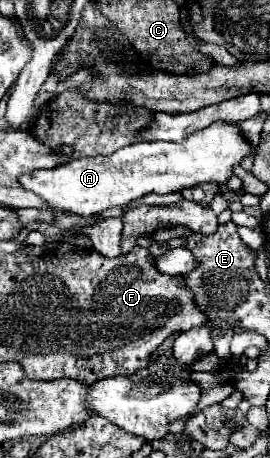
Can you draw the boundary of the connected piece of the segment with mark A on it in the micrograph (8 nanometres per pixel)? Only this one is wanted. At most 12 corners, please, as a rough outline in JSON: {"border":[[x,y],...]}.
{"border":[[238,124],[22,174],[82,218],[232,176]]}

